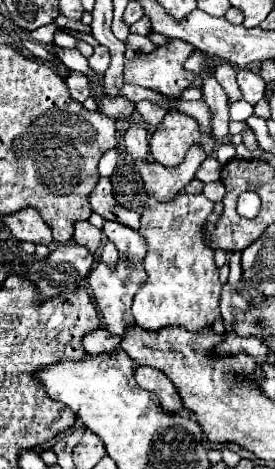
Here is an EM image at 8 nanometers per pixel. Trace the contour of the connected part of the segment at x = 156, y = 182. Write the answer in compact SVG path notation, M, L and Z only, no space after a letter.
M195 144L195 148L189 148L183 164L175 168L163 168L157 162L139 162L139 160L135 160L135 166L145 182L147 194L153 194L157 200L167 202L175 198L195 178L195 172L205 158L207 152L203 152L203 148Z

